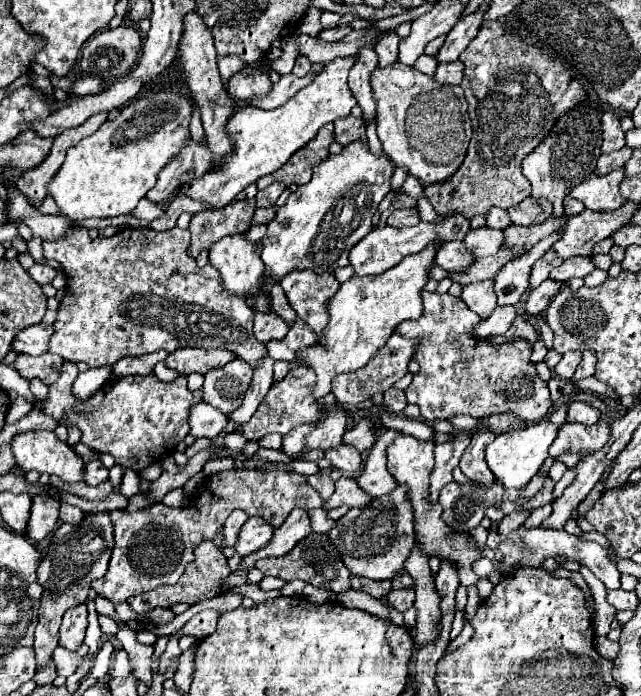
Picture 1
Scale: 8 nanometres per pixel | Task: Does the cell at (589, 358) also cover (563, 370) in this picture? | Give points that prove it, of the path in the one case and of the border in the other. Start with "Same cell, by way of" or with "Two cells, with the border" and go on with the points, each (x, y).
Two cells, with the border (571, 381), (573, 374), (575, 374), (577, 368), (579, 367), (579, 364), (581, 363), (582, 351)

